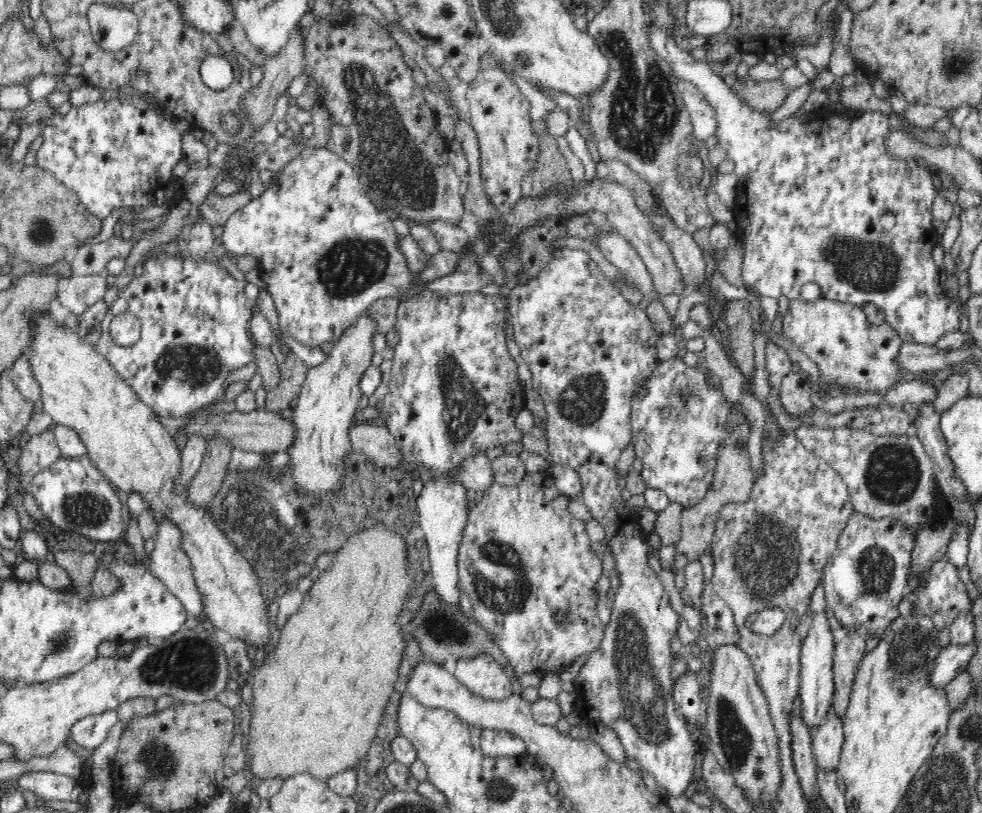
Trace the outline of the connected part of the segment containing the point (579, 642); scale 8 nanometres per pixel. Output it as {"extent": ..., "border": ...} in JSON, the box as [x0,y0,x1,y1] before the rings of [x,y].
{"extent":[457,471,604,676],"border":[[[549,471],[525,473],[523,480],[516,486],[505,486],[494,482],[484,490],[482,500],[473,508],[469,508],[464,527],[460,548],[458,549],[457,569],[459,572],[460,588],[468,594],[470,604],[473,606],[472,616],[492,635],[492,641],[500,647],[502,653],[513,667],[517,674],[538,674],[543,676],[546,673],[559,674],[566,667],[570,667],[582,654],[589,654],[597,649],[604,636],[604,627],[602,620],[596,613],[596,603],[598,600],[598,591],[596,583],[601,579],[602,569],[601,557],[596,555],[591,548],[584,521],[580,521],[568,513],[568,501],[570,497],[560,492],[554,484]]]}

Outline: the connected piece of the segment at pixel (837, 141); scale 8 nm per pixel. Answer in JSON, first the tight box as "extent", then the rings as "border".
{"extent":[647,22,960,345],"border":[[[647,22],[647,37],[649,45],[657,51],[663,60],[671,67],[675,76],[684,81],[690,81],[696,85],[696,88],[702,93],[702,96],[714,107],[716,115],[716,132],[713,140],[722,145],[726,151],[727,157],[734,161],[734,170],[739,178],[739,195],[734,200],[731,207],[734,216],[739,219],[738,228],[742,231],[743,246],[743,266],[741,274],[743,283],[760,293],[762,297],[778,299],[785,296],[789,300],[801,299],[800,293],[802,286],[810,282],[818,284],[824,299],[843,301],[861,307],[864,304],[874,304],[884,313],[885,320],[894,327],[900,339],[906,343],[917,343],[922,345],[936,345],[941,339],[956,334],[960,329],[960,312],[955,305],[955,298],[949,292],[945,285],[944,272],[938,266],[935,266],[932,257],[932,248],[939,242],[941,236],[932,226],[931,210],[933,202],[937,197],[937,191],[932,181],[932,168],[916,160],[898,160],[892,158],[885,142],[885,136],[889,133],[888,116],[881,111],[863,111],[860,116],[857,113],[848,111],[839,111],[840,117],[834,114],[838,112],[832,110],[816,110],[804,112],[801,108],[791,117],[780,121],[776,127],[770,125],[770,111],[755,110],[749,104],[746,104],[731,89],[727,79],[716,75],[705,61],[694,60],[689,51],[685,51],[676,45],[675,39],[668,35],[664,29]]]}

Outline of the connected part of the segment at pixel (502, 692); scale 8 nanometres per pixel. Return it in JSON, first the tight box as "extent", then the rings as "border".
{"extent":[455,655,512,701],"border":[[[490,655],[458,658],[455,677],[473,695],[499,701],[512,695],[512,684],[500,662]]]}

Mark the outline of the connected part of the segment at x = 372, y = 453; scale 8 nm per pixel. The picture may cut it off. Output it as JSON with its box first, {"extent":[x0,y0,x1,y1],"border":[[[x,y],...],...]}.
{"extent":[348,421,403,467],"border":[[[375,421],[354,425],[348,432],[354,451],[365,454],[378,466],[397,467],[403,456],[388,427]]]}

